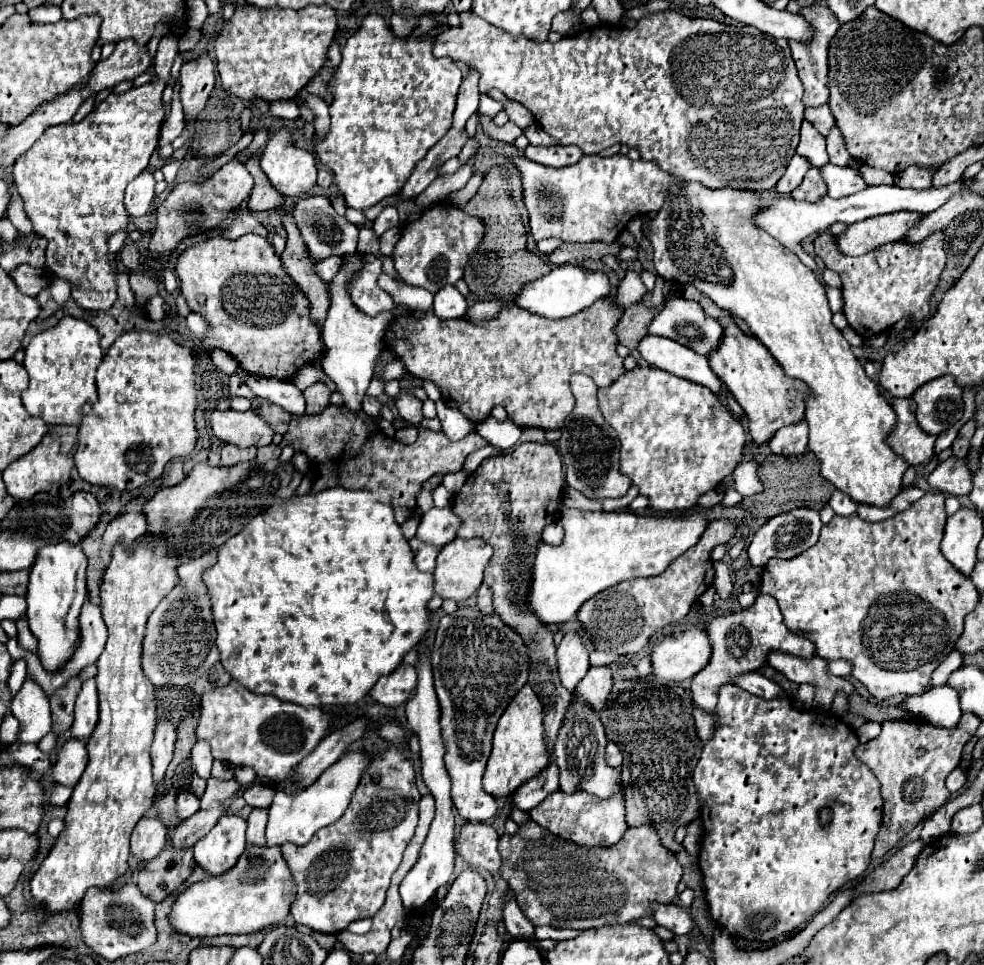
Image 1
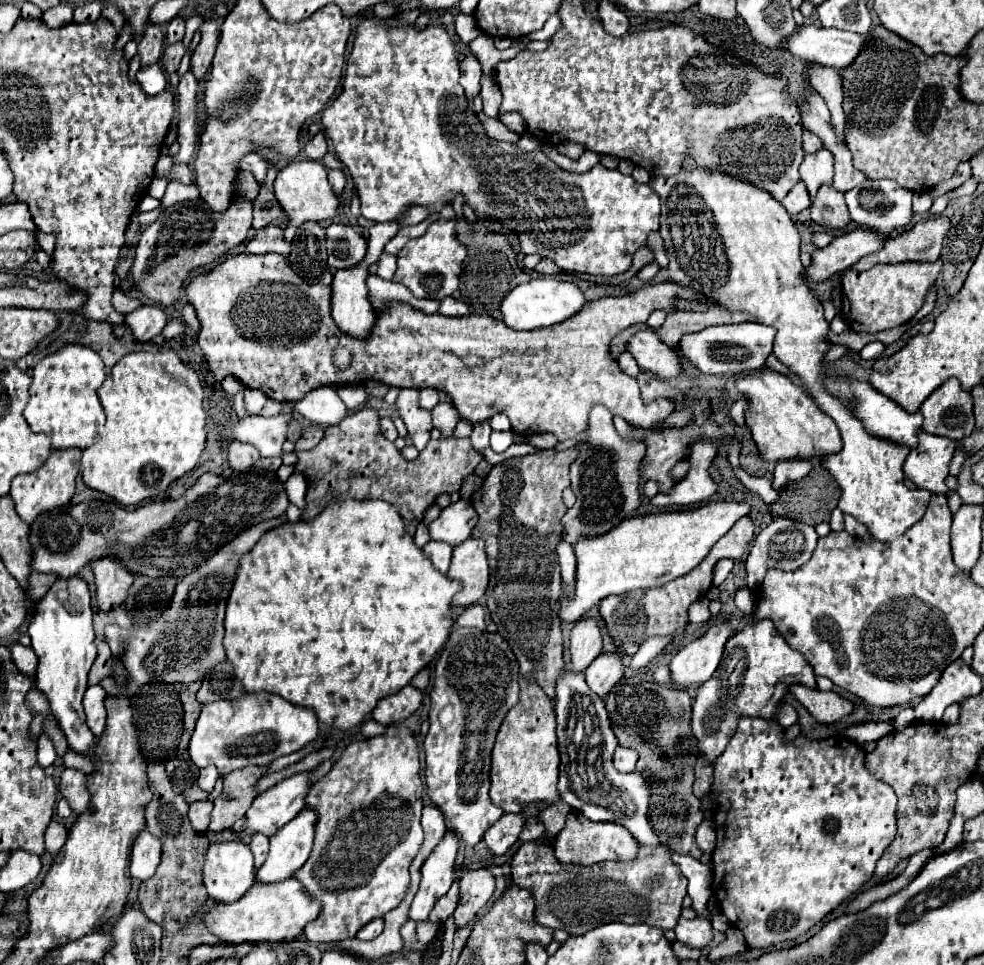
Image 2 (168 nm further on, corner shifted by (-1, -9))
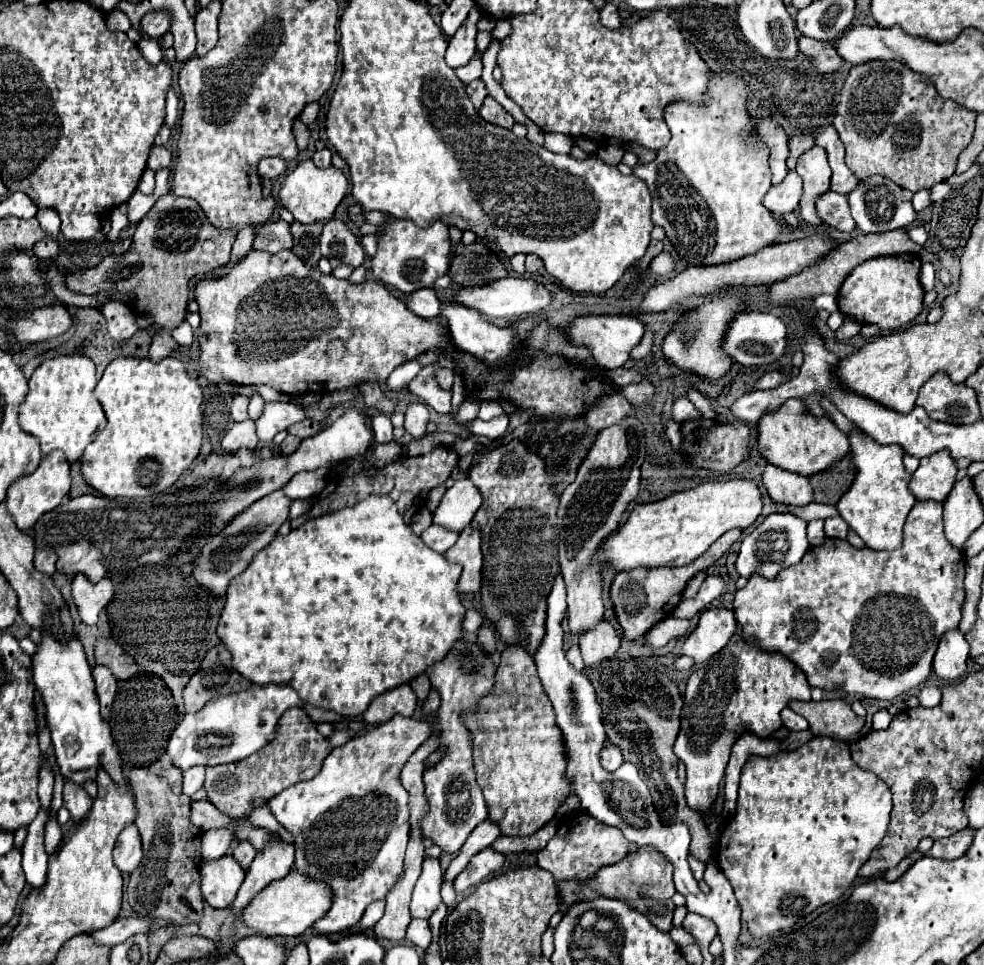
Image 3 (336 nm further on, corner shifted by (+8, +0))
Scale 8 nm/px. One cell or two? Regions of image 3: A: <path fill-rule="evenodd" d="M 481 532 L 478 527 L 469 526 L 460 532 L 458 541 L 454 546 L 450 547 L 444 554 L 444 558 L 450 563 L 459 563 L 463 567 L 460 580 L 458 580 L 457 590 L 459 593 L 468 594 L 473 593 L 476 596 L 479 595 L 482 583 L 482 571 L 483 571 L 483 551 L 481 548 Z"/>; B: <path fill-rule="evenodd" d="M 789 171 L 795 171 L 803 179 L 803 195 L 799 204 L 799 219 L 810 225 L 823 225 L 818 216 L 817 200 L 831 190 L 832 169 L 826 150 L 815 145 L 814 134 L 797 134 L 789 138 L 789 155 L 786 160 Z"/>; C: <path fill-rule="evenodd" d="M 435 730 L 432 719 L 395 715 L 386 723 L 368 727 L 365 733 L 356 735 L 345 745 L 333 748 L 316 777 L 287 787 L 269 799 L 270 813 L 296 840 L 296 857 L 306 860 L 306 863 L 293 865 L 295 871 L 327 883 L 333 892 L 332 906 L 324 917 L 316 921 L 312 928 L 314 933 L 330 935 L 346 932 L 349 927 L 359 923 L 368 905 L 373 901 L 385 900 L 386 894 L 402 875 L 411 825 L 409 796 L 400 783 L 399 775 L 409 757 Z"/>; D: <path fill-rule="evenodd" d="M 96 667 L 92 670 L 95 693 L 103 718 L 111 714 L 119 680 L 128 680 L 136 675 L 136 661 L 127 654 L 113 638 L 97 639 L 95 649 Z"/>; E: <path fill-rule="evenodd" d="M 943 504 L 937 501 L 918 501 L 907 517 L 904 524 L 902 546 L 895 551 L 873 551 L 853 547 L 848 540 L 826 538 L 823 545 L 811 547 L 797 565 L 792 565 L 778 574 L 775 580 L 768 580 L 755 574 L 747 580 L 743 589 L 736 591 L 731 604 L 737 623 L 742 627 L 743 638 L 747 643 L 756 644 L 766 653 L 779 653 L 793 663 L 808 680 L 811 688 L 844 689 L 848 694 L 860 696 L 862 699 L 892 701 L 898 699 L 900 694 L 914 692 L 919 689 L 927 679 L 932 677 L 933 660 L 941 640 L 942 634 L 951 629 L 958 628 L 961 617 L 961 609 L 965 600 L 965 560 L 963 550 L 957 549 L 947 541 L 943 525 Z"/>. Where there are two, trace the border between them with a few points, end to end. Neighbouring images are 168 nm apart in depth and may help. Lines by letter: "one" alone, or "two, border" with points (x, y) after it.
A: one
B: two, border (814, 143), (796, 160), (795, 170)
C: one
D: two, border (96, 664), (103, 664), (118, 680)
E: one

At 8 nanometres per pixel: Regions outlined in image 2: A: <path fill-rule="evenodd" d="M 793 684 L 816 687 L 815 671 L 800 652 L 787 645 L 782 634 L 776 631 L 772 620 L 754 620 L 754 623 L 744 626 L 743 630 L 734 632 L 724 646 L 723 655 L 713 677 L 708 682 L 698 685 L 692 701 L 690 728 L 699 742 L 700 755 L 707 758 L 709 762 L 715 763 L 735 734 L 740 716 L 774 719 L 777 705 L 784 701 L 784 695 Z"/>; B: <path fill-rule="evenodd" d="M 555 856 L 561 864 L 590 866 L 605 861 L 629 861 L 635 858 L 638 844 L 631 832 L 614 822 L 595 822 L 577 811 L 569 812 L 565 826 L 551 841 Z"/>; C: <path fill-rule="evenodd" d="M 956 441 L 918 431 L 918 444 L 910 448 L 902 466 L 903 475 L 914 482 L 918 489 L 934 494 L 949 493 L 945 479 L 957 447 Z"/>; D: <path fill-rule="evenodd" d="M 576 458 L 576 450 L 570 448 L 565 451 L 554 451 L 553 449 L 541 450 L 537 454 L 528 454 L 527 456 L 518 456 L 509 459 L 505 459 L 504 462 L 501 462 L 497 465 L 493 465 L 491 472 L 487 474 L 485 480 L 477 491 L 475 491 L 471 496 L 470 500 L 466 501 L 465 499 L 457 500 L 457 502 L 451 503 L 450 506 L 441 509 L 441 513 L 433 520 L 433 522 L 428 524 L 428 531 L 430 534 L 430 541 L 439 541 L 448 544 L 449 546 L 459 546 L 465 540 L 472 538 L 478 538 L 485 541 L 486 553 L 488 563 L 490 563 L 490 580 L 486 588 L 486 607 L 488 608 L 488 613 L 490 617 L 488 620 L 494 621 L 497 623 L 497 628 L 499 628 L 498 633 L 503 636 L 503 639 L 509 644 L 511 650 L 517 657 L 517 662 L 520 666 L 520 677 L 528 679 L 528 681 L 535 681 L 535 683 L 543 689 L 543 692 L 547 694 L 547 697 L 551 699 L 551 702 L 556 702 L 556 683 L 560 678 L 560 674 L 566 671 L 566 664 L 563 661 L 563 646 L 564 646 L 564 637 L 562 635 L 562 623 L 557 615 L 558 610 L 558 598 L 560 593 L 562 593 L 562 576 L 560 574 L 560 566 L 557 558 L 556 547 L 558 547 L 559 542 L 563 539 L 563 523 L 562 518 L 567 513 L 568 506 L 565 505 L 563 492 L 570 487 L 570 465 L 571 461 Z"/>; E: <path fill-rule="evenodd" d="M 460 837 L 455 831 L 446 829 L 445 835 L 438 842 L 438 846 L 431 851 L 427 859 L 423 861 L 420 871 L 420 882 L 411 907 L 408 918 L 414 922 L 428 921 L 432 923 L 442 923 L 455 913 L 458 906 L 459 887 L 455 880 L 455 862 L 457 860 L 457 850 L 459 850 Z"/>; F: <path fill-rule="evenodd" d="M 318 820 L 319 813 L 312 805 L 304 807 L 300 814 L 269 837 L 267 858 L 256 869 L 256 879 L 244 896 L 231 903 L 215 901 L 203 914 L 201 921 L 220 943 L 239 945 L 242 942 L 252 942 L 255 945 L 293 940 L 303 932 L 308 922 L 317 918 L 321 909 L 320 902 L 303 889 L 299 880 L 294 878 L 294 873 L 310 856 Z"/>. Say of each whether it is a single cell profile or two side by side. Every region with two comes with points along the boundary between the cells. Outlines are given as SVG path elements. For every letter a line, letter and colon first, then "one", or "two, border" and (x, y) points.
A: one
B: one
C: one
D: two, border (469, 501), (477, 514), (477, 521), (471, 531), (472, 536)
E: two, border (456, 882), (432, 906), (427, 917), (428, 920)
F: two, border (293, 877), (269, 882), (256, 879)

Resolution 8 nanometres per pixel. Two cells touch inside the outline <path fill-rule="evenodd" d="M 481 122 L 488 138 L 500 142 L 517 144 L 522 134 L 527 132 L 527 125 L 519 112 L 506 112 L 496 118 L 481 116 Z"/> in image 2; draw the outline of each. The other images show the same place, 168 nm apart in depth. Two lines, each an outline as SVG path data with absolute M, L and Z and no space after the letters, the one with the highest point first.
M506 112L505 114L499 115L499 120L501 120L504 126L506 126L508 130L511 130L511 132L515 132L521 136L527 132L527 125L519 112Z
M481 116L481 122L487 134L488 138L500 142L510 142L510 144L517 144L521 135L508 130L506 126L499 120L499 116L496 118L489 116Z

